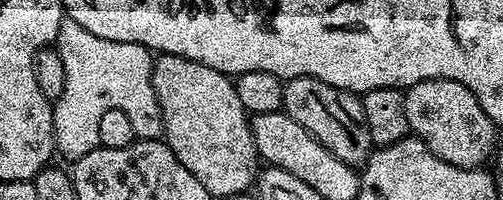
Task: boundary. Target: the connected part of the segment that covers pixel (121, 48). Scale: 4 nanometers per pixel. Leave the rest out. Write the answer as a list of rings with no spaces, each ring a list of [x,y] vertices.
[[[66,17],[60,25],[56,50],[60,61],[64,61],[64,93],[60,93],[60,97],[52,103],[54,141],[57,150],[67,155],[67,160],[73,161],[84,157],[84,153],[92,153],[92,149],[100,146],[100,117],[104,117],[108,109],[120,109],[128,113],[128,121],[132,121],[135,140],[163,138],[162,114],[156,97],[156,89],[152,85],[154,59],[148,48],[139,43],[108,41],[104,37],[96,37],[96,33],[88,33],[84,25],[76,25],[76,21]]]

